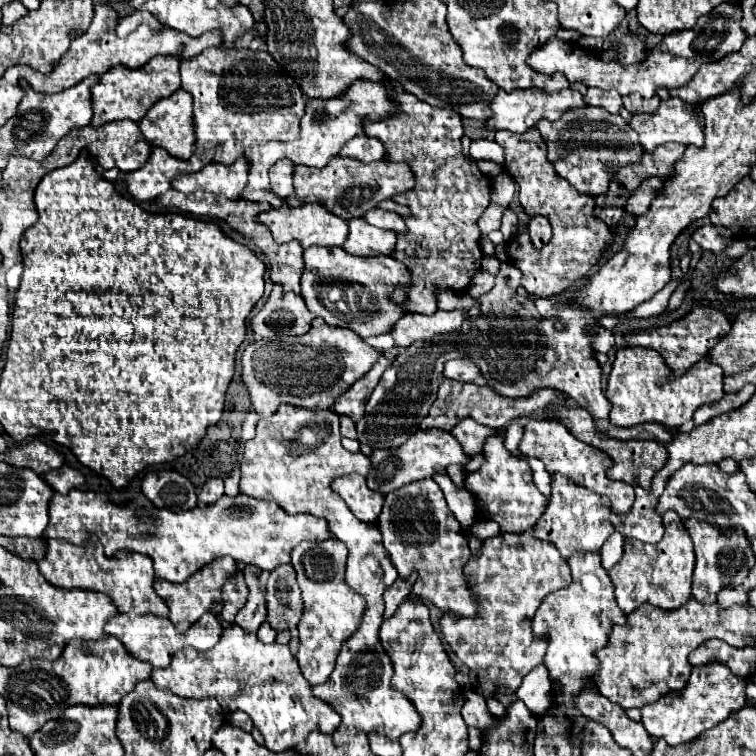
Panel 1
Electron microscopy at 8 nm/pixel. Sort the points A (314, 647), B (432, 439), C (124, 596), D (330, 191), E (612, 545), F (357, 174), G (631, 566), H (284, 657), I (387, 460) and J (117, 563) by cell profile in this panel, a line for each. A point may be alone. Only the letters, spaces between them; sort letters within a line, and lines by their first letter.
A
B I
C J
D F
E
G
H

